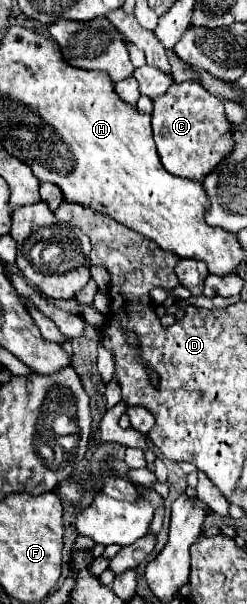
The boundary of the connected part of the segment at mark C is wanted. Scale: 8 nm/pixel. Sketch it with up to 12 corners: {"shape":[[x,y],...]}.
{"shape":[[173,83],[155,101],[161,165],[199,181],[231,149],[217,95]]}

